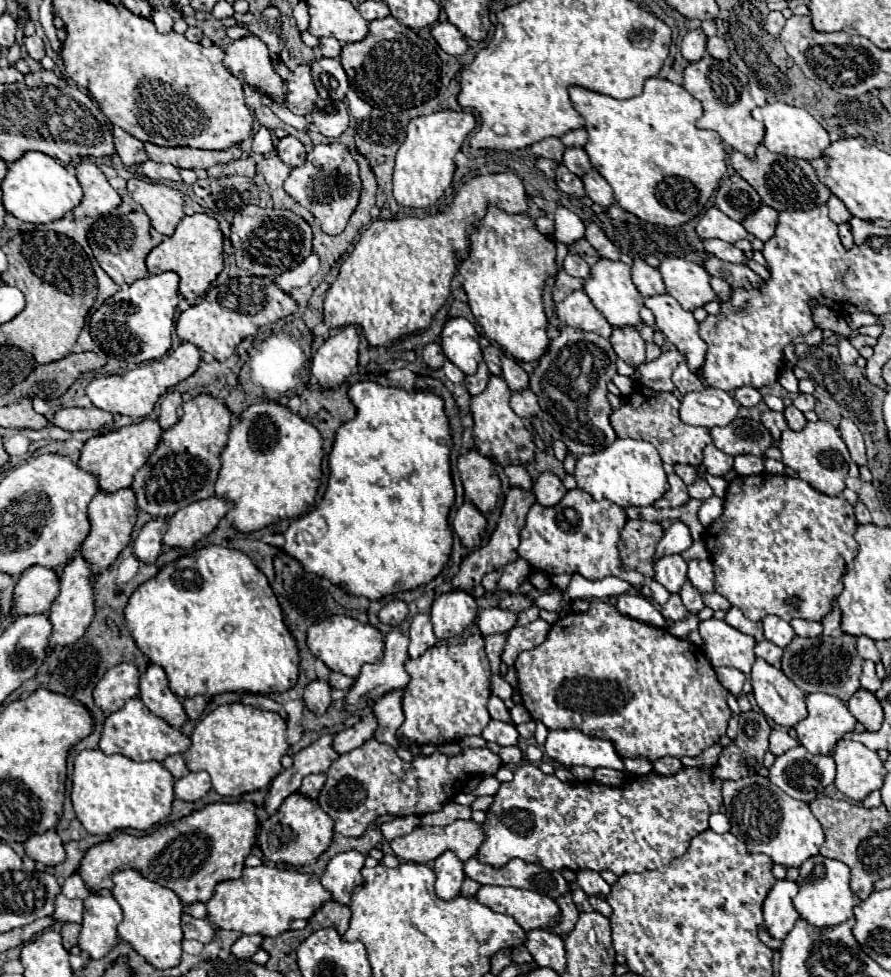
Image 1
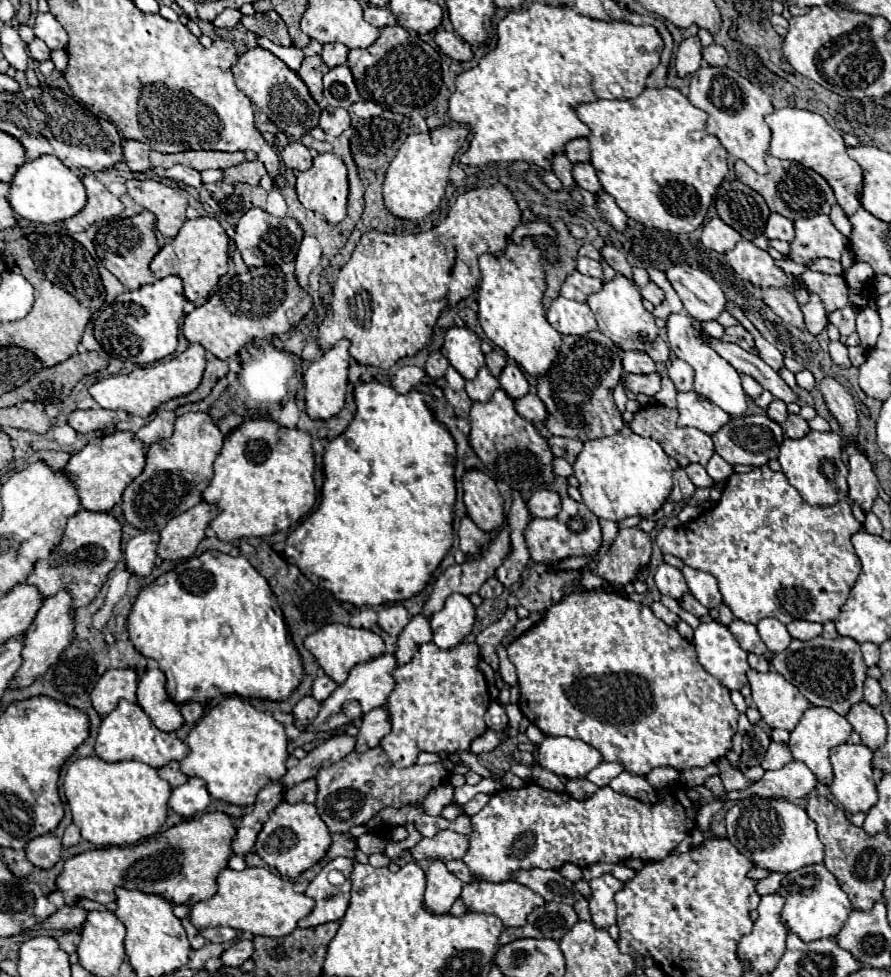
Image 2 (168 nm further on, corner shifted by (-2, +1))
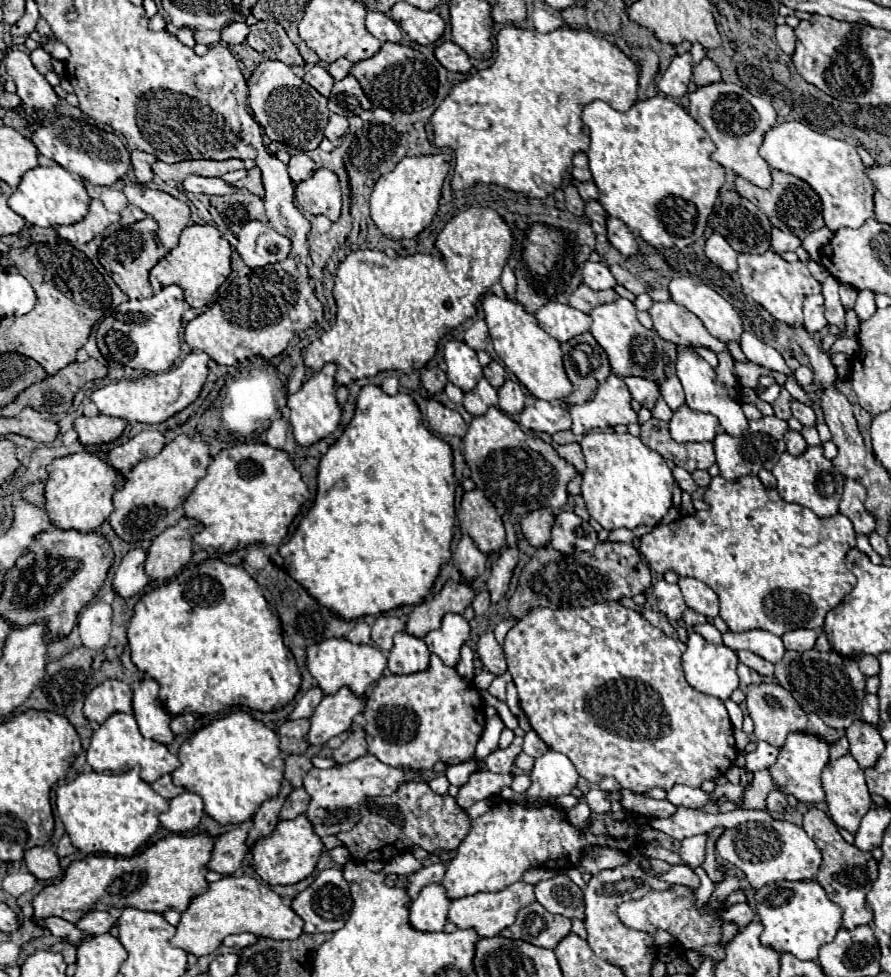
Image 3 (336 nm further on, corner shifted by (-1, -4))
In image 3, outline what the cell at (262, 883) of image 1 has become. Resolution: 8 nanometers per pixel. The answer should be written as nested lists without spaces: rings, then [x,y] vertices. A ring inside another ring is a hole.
[[[223,876],[221,880],[211,882],[203,894],[191,900],[189,908],[181,914],[177,934],[171,938],[171,944],[187,954],[193,954],[195,958],[201,958],[215,952],[225,936],[239,932],[253,932],[259,938],[295,940],[303,934],[303,920],[299,920],[299,916],[295,916],[295,912],[283,904],[279,894],[255,878]]]

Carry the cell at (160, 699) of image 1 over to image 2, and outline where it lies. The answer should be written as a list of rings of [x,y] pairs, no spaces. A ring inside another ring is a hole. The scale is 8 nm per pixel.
[[[160,669],[146,671],[138,681],[138,705],[160,731],[172,733],[184,723],[180,707],[166,693],[166,675]]]

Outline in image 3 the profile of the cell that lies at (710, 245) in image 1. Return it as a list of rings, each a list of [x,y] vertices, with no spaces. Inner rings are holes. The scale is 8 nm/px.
[[[769,250],[761,254],[739,254],[739,282],[745,296],[751,296],[761,304],[775,320],[785,326],[803,326],[803,300],[807,294],[821,292],[821,284],[811,276],[803,262],[785,262],[777,252]]]

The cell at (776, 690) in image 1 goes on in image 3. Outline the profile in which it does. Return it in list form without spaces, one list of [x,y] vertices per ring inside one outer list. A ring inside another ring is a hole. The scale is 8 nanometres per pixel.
[[[757,684],[751,686],[745,694],[745,702],[747,702],[747,712],[751,716],[751,720],[755,722],[755,736],[757,740],[769,742],[775,748],[781,748],[785,744],[785,738],[789,732],[805,732],[805,734],[813,734],[821,740],[825,740],[827,744],[835,744],[839,740],[837,730],[829,728],[827,724],[823,724],[823,720],[813,714],[813,712],[805,712],[797,700],[791,696],[791,692],[787,692],[783,686],[779,684]]]

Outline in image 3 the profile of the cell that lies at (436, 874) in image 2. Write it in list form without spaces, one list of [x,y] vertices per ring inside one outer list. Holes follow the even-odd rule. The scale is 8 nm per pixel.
[[[429,884],[409,906],[409,924],[421,932],[441,932],[447,922],[451,900],[445,896],[441,884]]]

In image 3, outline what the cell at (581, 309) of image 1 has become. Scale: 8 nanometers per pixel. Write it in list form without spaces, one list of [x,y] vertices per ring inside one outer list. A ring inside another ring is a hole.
[[[549,302],[535,312],[537,324],[555,340],[567,342],[577,334],[583,334],[591,328],[591,316],[583,314],[567,304]]]

